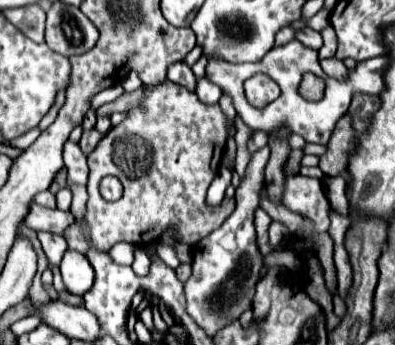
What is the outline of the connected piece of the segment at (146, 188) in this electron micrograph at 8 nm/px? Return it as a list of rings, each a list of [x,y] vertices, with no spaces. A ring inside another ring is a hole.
[[[163,81],[155,87],[145,85],[141,107],[131,109],[117,127],[111,127],[109,133],[97,143],[95,151],[89,155],[89,183],[87,183],[89,199],[87,199],[87,211],[83,219],[85,223],[81,225],[75,221],[65,231],[65,241],[69,249],[79,253],[87,253],[89,249],[109,251],[115,243],[121,243],[121,241],[133,243],[133,245],[149,245],[151,241],[155,243],[167,227],[177,229],[175,237],[179,239],[179,243],[195,245],[197,241],[201,241],[209,231],[213,231],[213,227],[219,227],[235,207],[235,199],[225,199],[221,203],[221,209],[217,209],[217,221],[215,221],[215,211],[209,209],[205,203],[207,189],[217,175],[215,143],[217,143],[217,163],[219,163],[225,151],[227,139],[229,139],[229,119],[221,111],[219,103],[205,105],[199,101],[199,97],[193,91],[173,81]],[[101,175],[115,175],[123,183],[125,191],[119,201],[107,203],[99,195]]]

